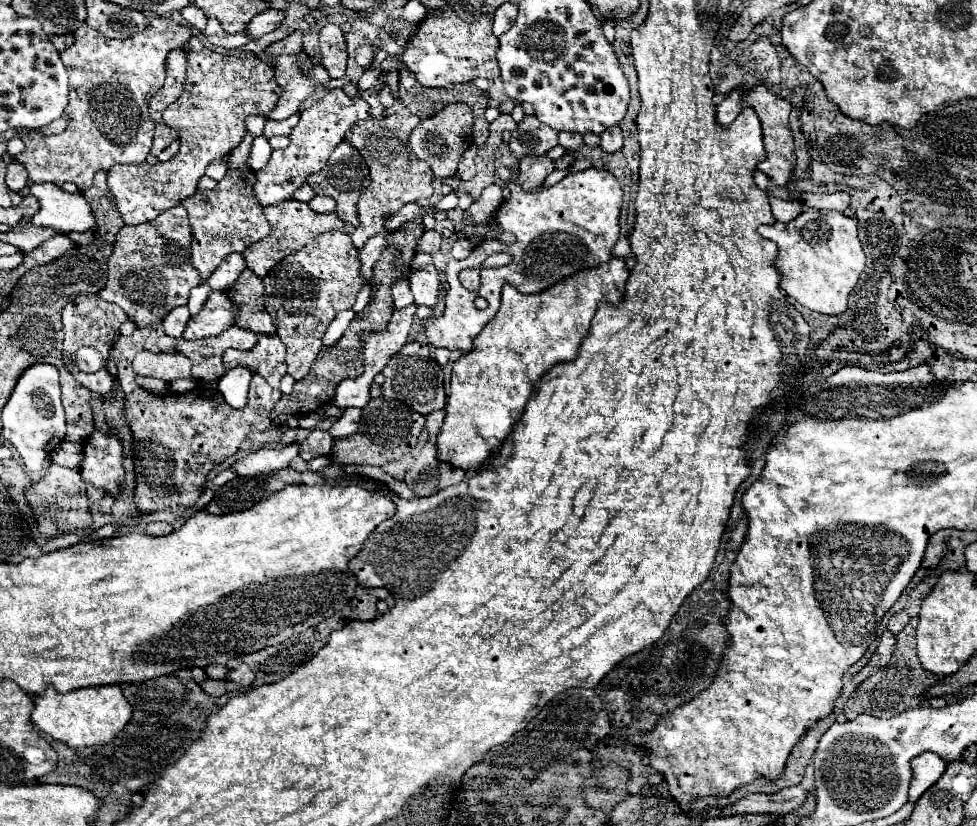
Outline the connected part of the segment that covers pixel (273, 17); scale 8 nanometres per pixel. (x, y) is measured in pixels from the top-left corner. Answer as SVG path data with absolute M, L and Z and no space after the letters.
M268 9L262 15L256 15L256 19L252 19L252 23L248 23L246 35L250 35L252 39L258 39L258 37L274 31L280 23L282 23L282 13L278 9Z

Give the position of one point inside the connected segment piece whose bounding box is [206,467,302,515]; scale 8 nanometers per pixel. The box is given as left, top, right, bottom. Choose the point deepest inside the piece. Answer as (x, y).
(241, 493)

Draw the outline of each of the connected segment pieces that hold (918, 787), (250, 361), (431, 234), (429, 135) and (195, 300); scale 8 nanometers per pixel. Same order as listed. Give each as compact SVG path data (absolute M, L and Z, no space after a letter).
M926 751L916 759L912 759L910 767L912 767L912 781L908 803L914 805L920 799L920 795L942 777L946 763L938 755L932 755L932 751Z
M260 337L256 347L250 351L228 349L224 353L224 371L238 365L252 367L254 373L262 375L270 387L278 389L280 379L286 375L286 347L278 337Z
M424 231L424 235L418 239L418 253L436 253L440 249L440 235L436 231Z
M464 103L446 105L434 117L422 119L418 127L410 135L410 147L418 155L418 159L426 161L436 177L452 177L456 173L456 165L462 153L472 145L472 111Z
M200 283L200 285L196 285L192 291L190 291L190 297L188 297L188 311L190 311L190 315L196 315L200 309L202 309L202 305L204 305L204 301L206 301L206 297L208 297L208 293L210 293L212 289L206 285L206 283Z

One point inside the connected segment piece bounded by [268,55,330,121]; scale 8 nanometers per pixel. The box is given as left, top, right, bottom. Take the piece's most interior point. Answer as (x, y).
(297, 84)

